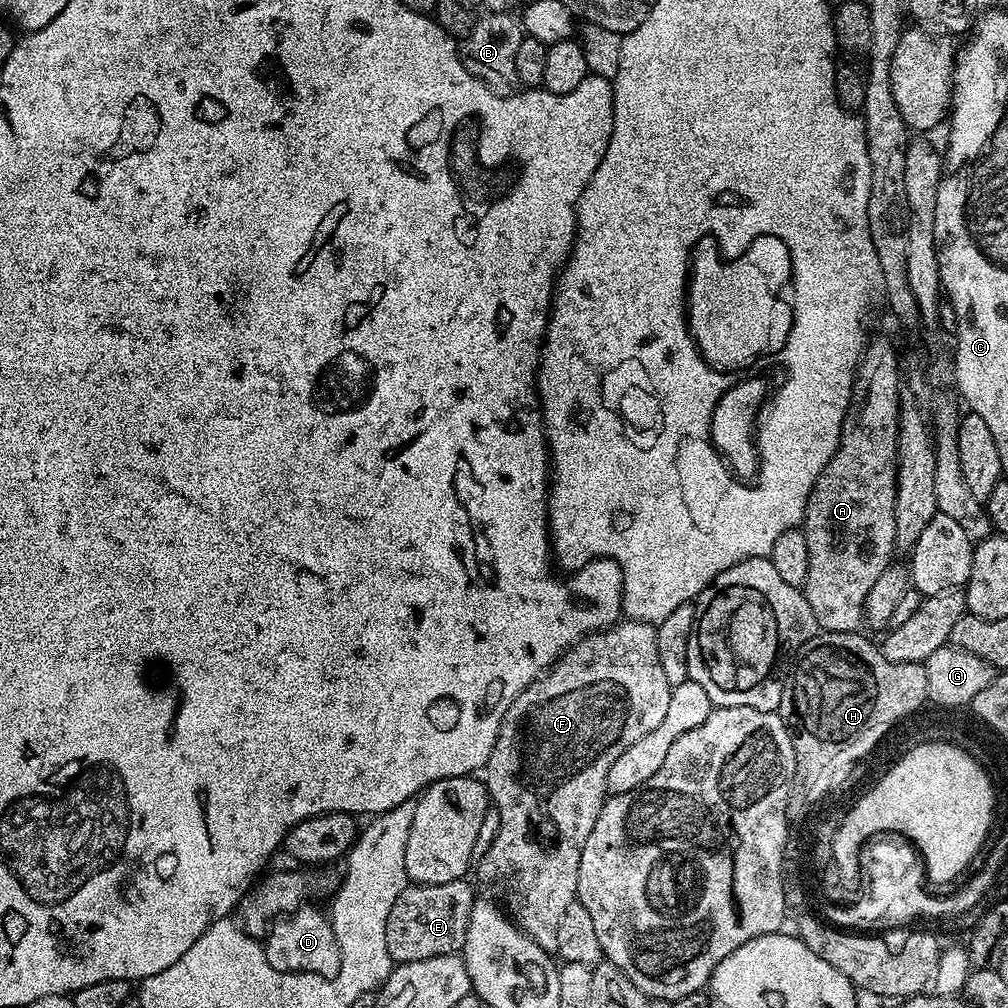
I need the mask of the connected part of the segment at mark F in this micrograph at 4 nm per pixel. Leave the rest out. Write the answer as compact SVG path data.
M624 618L621 621L621 624L620 622L613 623L611 628L601 628L599 632L588 633L584 639L573 644L544 675L537 678L530 686L526 686L522 694L514 698L514 702L510 702L510 710L506 710L506 718L502 718L500 733L494 742L494 750L486 765L488 795L495 812L500 815L500 825L490 850L486 855L479 857L474 873L476 872L477 878L493 892L491 895L506 905L506 912L512 923L534 942L538 942L538 946L542 946L550 953L555 953L558 946L558 925L562 922L562 913L566 911L566 906L570 906L576 900L578 862L582 862L582 846L586 846L586 838L590 838L590 830L594 830L594 822L598 822L598 814L602 810L604 801L610 795L608 790L610 766L618 762L618 754L622 754L622 750L634 746L638 738L646 738L646 734L650 734L650 730L654 730L654 726L662 722L662 717L670 706L672 685L666 682L666 674L662 674L662 662L658 662L655 627L641 620Z

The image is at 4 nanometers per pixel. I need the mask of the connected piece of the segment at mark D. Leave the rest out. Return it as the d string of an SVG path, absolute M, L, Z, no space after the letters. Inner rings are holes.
M301 906L295 912L275 921L263 941L264 953L283 972L312 972L316 976L336 976L342 966L342 954L332 929L332 921L313 906Z

